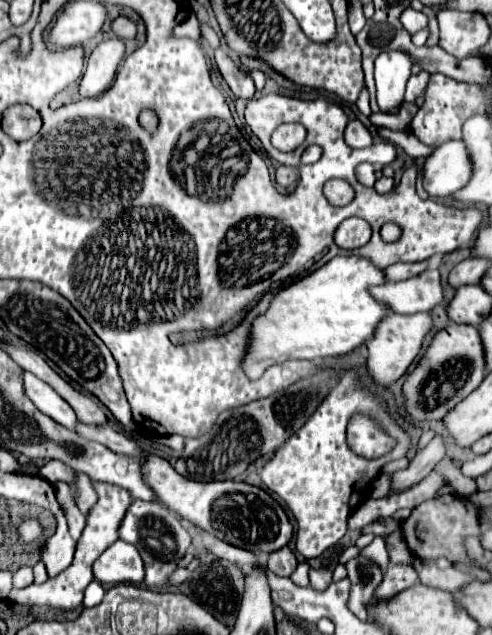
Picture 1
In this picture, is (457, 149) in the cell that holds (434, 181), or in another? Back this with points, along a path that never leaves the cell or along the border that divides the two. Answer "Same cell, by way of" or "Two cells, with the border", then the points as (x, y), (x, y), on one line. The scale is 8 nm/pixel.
Same cell, by way of (451, 167)

